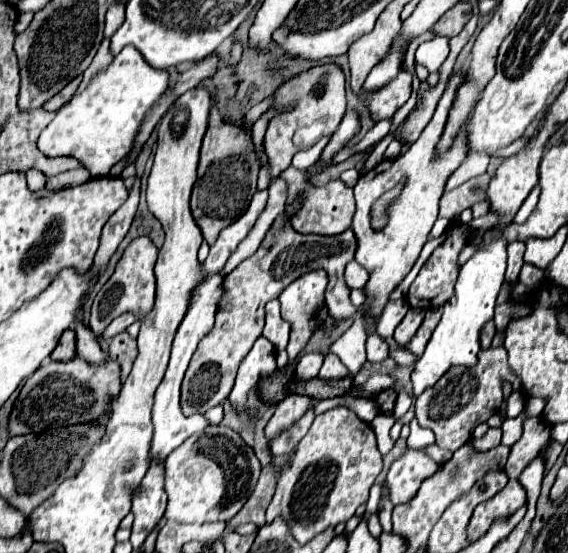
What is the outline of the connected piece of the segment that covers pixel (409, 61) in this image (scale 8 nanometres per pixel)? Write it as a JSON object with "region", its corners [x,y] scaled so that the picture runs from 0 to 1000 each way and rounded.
{"region":[[[761,56],[750,58],[748,61],[743,61],[731,71],[725,72],[722,78],[715,101],[713,101],[713,118],[717,121],[717,127],[731,137],[731,92],[736,87],[736,81],[741,78],[759,72],[759,69],[764,69],[768,61]]]}

